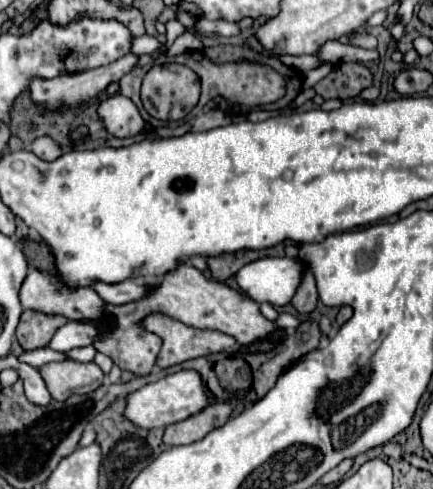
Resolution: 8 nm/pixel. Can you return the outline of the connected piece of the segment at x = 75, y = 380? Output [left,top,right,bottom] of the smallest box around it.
[39,361,103,401]

